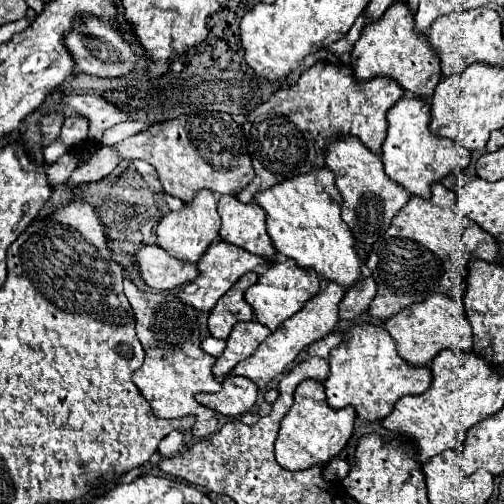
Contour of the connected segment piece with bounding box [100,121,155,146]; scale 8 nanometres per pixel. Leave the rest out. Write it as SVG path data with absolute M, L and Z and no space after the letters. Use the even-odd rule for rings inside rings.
M126 121L120 124L117 124L109 129L107 129L100 141L102 145L112 146L124 140L127 137L130 137L138 132L147 130L153 123L143 123L135 121Z

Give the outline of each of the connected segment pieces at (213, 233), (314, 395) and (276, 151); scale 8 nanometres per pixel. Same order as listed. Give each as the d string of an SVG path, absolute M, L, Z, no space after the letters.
M200 190L194 196L194 202L190 202L190 206L184 206L180 212L170 212L160 220L160 224L156 226L156 236L158 246L164 248L170 256L182 262L196 264L208 250L208 246L214 240L218 240L218 230L220 230L220 216L216 212L216 198L208 190Z
M304 380L294 392L294 406L280 424L280 434L274 446L274 458L284 470L306 470L328 464L348 442L354 430L354 408L330 410L322 382Z
M328 62L314 64L294 86L274 92L266 102L246 114L248 122L242 130L248 140L256 176L250 186L238 194L238 200L252 202L260 190L326 166L326 146L338 136L354 136L370 152L380 154L388 130L386 114L400 98L402 90L398 90L394 82L386 82L386 78L374 78L374 82L366 82L366 86L354 86L354 76L348 66Z

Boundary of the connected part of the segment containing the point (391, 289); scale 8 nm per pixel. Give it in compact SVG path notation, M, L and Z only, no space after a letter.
M440 182L432 186L432 198L410 198L404 210L394 218L390 230L372 246L366 266L378 284L376 298L368 314L378 320L388 320L400 310L424 302L432 294L448 294L452 300L462 302L468 288L468 264L472 260L496 262L500 258L498 240L486 234L478 224L462 218L454 210L456 194L446 190Z

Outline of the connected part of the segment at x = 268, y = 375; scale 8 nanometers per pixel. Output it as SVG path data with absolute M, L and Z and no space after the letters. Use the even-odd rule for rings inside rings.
M326 282L324 290L320 290L312 300L306 302L306 306L298 314L294 314L276 332L272 332L258 346L258 350L256 350L254 356L250 356L242 364L234 366L232 374L250 378L258 388L266 388L278 374L282 374L294 362L294 358L300 354L300 350L304 350L308 344L320 340L322 336L326 336L326 334L330 334L334 330L336 320L338 320L338 302L342 300L344 292L346 290L342 290L342 286L338 286L334 282Z

